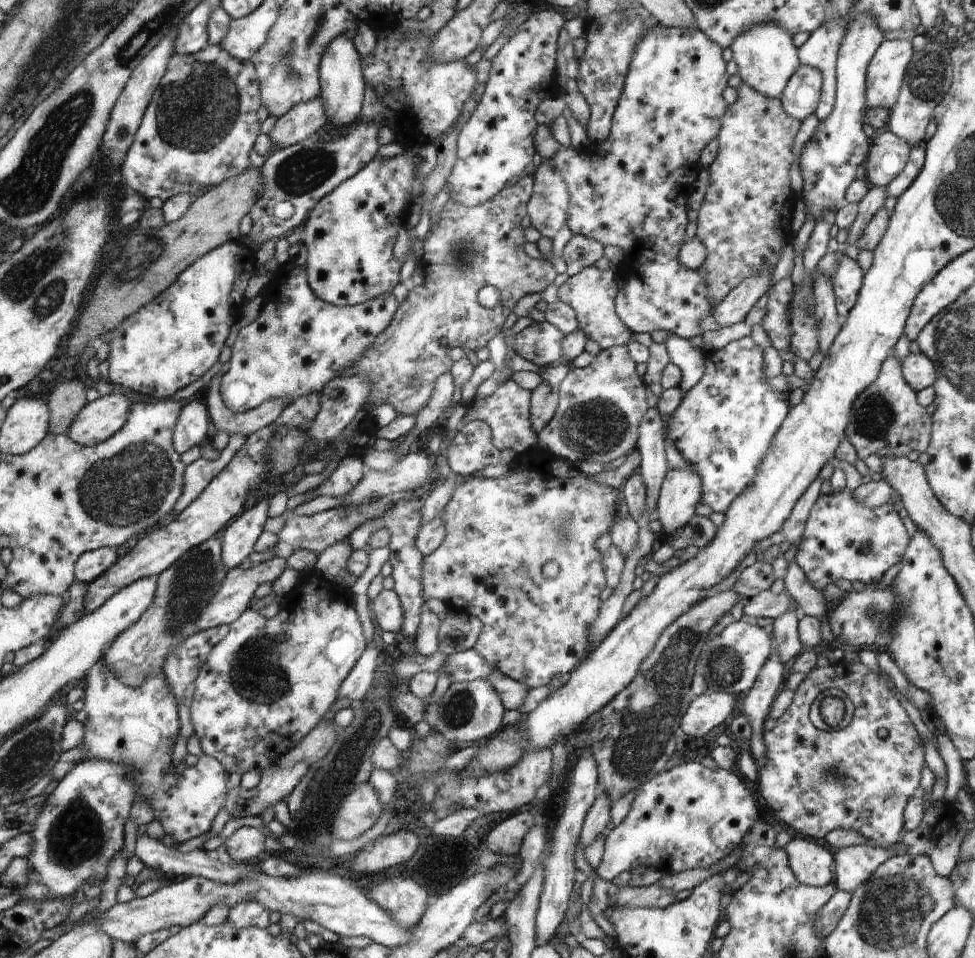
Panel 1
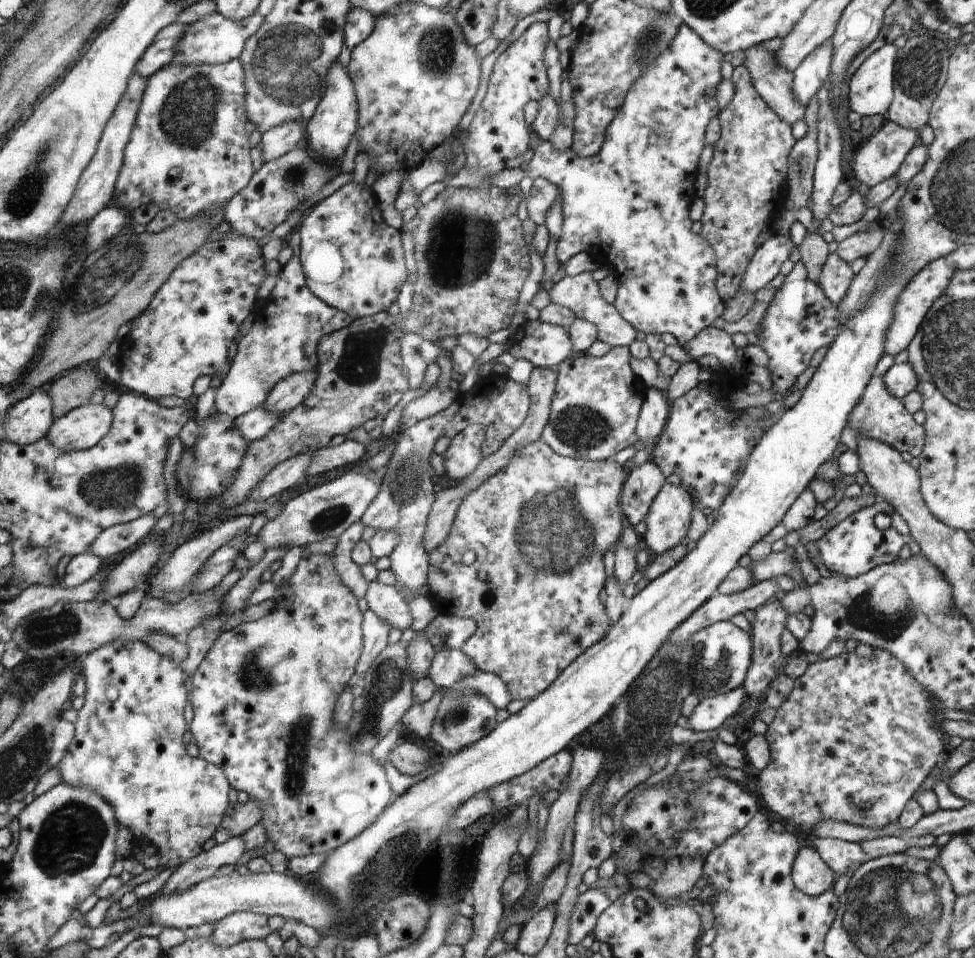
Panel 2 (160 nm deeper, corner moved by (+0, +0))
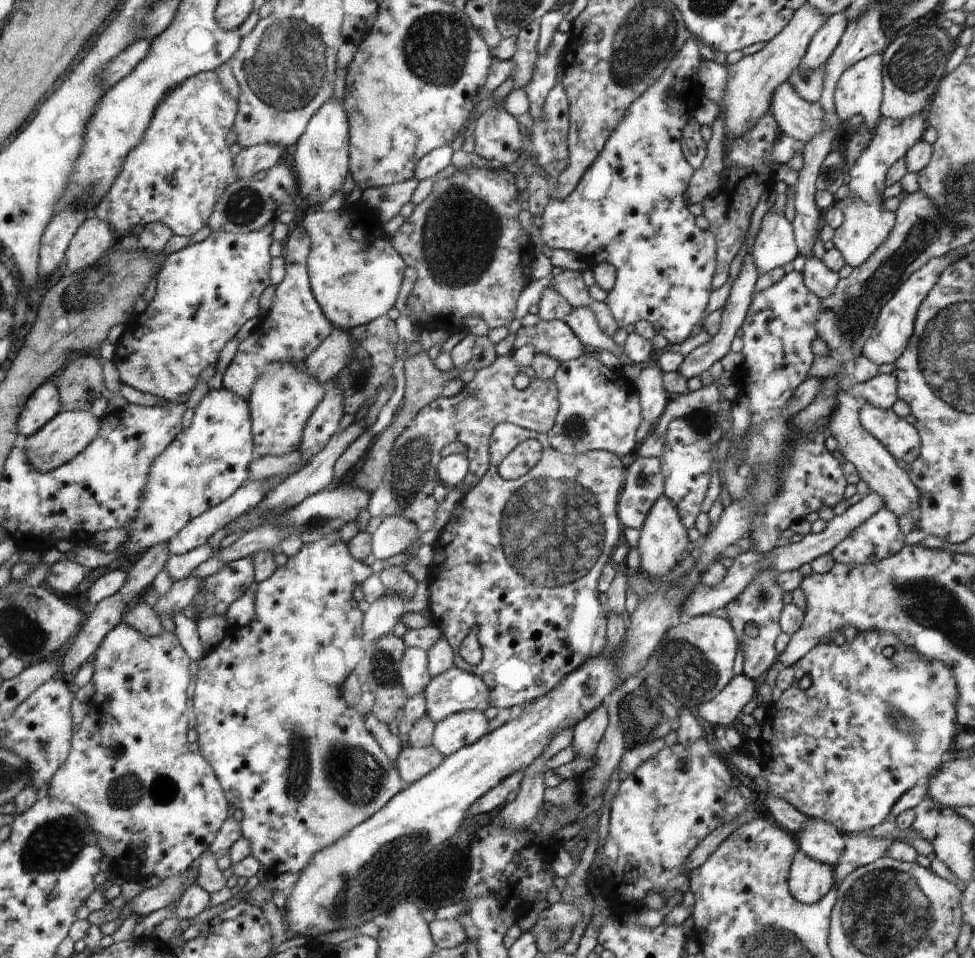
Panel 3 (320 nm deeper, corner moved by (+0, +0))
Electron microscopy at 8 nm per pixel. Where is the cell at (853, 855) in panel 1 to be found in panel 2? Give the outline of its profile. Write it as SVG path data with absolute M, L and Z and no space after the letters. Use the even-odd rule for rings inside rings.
M815 837L812 846L833 870L836 878L848 871L852 874L862 863L869 860L868 851L860 843L832 837Z

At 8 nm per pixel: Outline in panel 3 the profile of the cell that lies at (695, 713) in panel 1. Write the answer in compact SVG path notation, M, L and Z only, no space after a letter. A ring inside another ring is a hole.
M744 674L734 675L733 680L716 697L703 703L696 713L712 725L727 728L756 696L758 686L758 683Z

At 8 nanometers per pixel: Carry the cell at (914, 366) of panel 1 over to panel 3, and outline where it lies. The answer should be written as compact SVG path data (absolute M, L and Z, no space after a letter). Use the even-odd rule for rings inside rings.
M878 373L859 385L859 396L868 404L886 410L898 400L896 389L897 382L892 373Z

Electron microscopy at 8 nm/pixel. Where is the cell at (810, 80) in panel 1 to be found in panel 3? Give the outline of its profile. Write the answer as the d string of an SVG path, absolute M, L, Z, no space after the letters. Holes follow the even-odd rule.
M844 11L830 15L821 28L814 33L813 39L800 61L798 70L805 73L824 65L827 58L838 46L848 23L849 20Z

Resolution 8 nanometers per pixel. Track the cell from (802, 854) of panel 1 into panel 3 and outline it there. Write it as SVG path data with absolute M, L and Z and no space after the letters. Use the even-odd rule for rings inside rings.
M798 849L789 870L789 890L802 904L817 903L835 886L832 871L830 865L810 858Z

